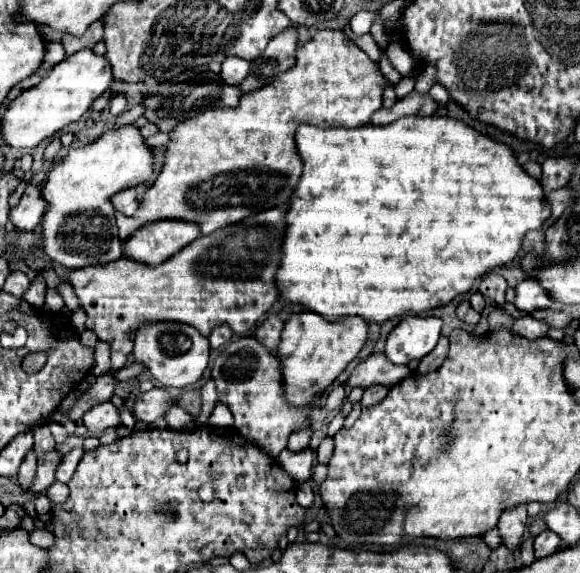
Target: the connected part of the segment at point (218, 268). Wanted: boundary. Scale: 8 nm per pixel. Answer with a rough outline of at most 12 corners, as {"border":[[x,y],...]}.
{"border":[[239,221],[159,265],[75,269],[111,343],[181,321],[251,333],[279,297],[287,225]]}

